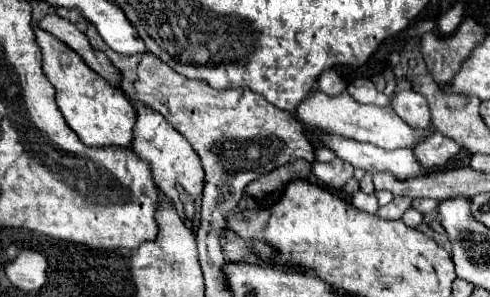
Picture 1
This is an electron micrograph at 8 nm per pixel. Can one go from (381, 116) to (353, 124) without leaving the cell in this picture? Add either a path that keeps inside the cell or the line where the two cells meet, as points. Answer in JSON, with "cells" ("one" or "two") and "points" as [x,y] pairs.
{"cells":"one","points":[[354,118]]}

